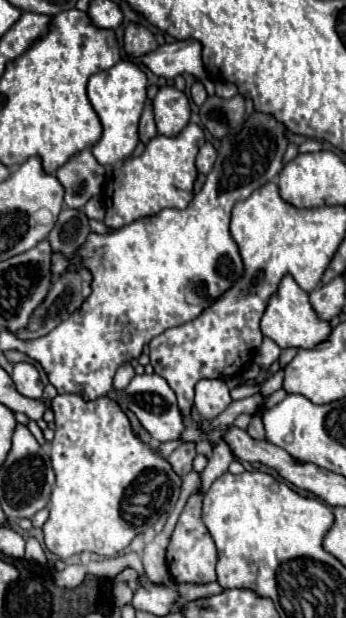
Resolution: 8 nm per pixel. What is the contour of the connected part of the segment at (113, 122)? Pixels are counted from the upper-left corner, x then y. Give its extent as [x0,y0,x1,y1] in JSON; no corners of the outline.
[87,61,147,165]

